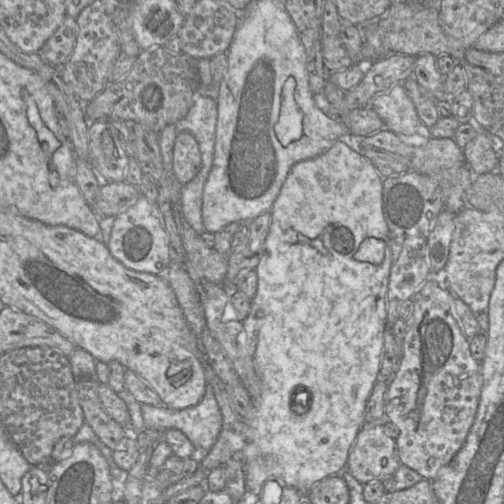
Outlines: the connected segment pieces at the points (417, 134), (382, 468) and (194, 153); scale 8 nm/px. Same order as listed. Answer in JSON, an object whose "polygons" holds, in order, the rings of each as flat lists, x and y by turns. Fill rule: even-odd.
{"polygons":[[[397,83,389,92,372,98,369,107,383,120,384,129,397,134,406,145,423,146,432,137,429,128,419,119,402,83]],[[382,422,364,423,352,445,347,470,363,485,372,480,383,480,394,475,401,464,395,439,384,432]],[[188,131,179,132,173,148,173,170,181,185,192,181,201,168,201,152,195,137]]]}

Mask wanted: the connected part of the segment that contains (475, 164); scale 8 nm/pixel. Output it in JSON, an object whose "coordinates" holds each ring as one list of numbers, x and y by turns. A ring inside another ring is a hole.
{"coordinates":[[479,130,477,136,465,146,463,154,475,175,498,171,499,158,485,130]]}

